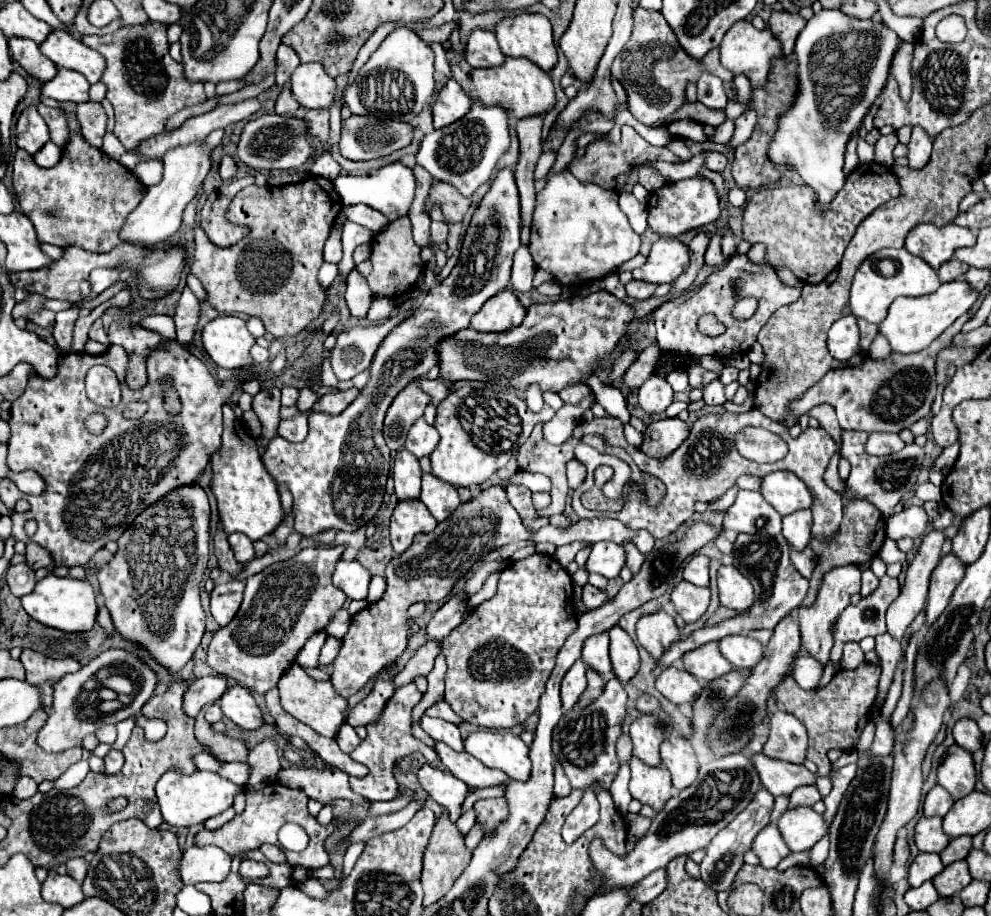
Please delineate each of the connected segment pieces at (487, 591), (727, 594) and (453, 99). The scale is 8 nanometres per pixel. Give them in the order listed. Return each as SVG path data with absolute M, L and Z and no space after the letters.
M494 572L487 578L482 589L473 596L469 597L467 601L468 607L476 608L479 604L491 599L496 594L499 575L500 572Z
M735 566L719 568L717 586L719 586L719 602L723 606L743 612L753 604L753 598L755 598L753 586Z
M449 78L447 84L439 90L437 100L433 104L433 122L435 128L443 128L447 124L453 124L455 120L463 118L469 112L469 98L467 94L461 90L461 86Z

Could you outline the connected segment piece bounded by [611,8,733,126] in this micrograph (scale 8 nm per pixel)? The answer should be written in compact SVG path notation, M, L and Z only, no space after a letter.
M635 8L633 18L633 36L625 44L623 52L619 52L615 58L611 72L623 84L627 92L627 106L641 124L665 124L683 106L687 82L697 82L703 72L711 72L721 80L733 80L733 74L719 62L719 48L713 48L703 60L687 56L681 44L677 44L679 40L675 40L675 34L671 32L671 26L665 22L661 12Z

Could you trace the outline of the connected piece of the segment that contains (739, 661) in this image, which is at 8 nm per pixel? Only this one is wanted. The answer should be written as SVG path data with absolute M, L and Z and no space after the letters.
M725 636L717 644L719 652L733 664L734 669L741 670L744 674L749 673L763 656L761 642L751 636Z

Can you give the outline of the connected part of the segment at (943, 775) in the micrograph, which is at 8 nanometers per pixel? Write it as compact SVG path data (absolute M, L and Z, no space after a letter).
M953 744L937 768L937 782L955 798L963 798L975 790L975 766L967 750Z

